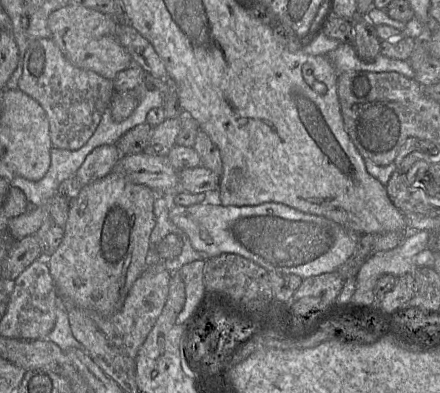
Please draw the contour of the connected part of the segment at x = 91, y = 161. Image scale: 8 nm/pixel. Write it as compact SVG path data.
M103 145L92 150L76 173L81 186L85 186L109 174L122 154L116 145Z

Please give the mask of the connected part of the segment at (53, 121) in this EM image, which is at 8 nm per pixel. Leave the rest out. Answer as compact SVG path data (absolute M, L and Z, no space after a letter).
M52 38L37 39L29 45L17 87L45 111L52 147L70 151L80 149L90 139L115 93L112 80L72 65Z

